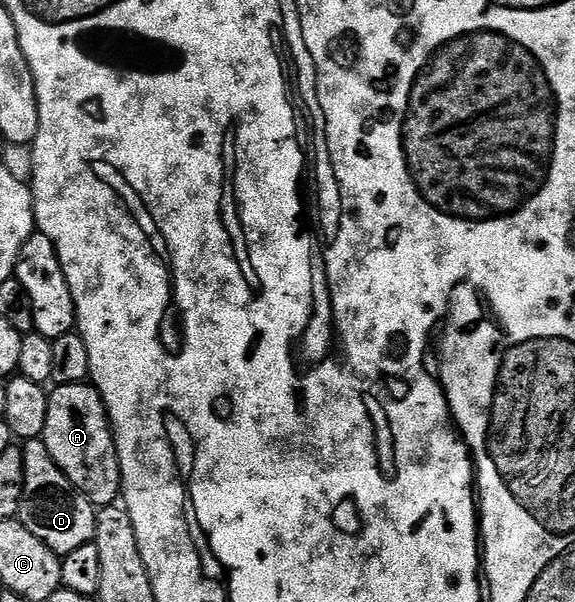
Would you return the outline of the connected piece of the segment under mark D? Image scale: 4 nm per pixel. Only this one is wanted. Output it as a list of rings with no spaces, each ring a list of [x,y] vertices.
[[[27,441],[21,447],[21,452],[24,460],[24,492],[16,515],[17,522],[24,524],[24,528],[36,536],[36,540],[52,548],[52,552],[59,556],[91,545],[98,519],[94,503],[71,484],[66,473],[52,460],[45,442]]]

